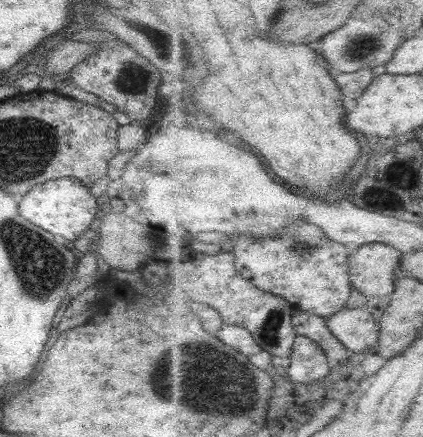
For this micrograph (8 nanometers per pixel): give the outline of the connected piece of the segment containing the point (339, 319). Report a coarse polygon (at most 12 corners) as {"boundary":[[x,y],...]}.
{"boundary":[[345,308],[327,321],[352,353],[376,347],[378,315]]}

